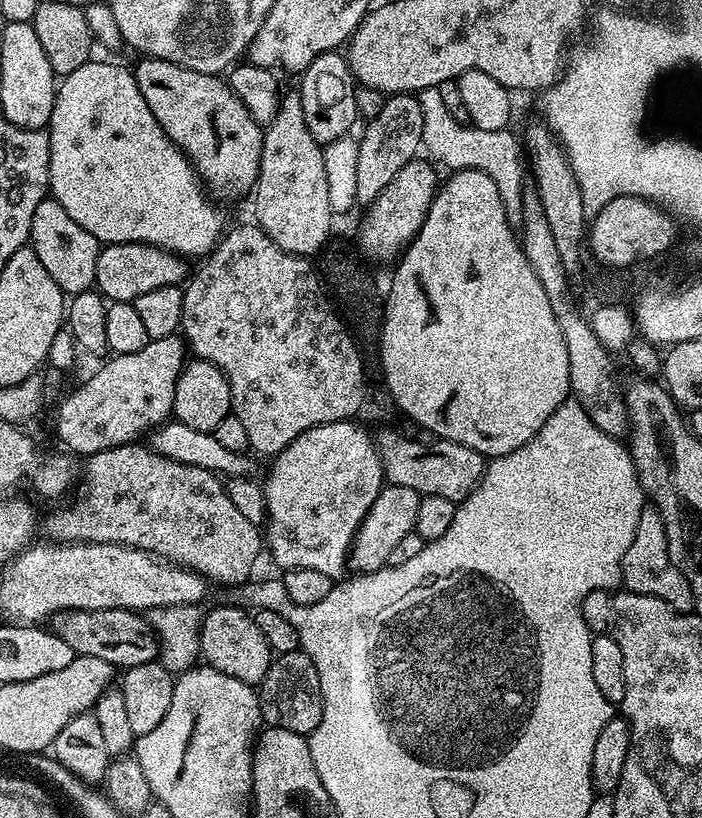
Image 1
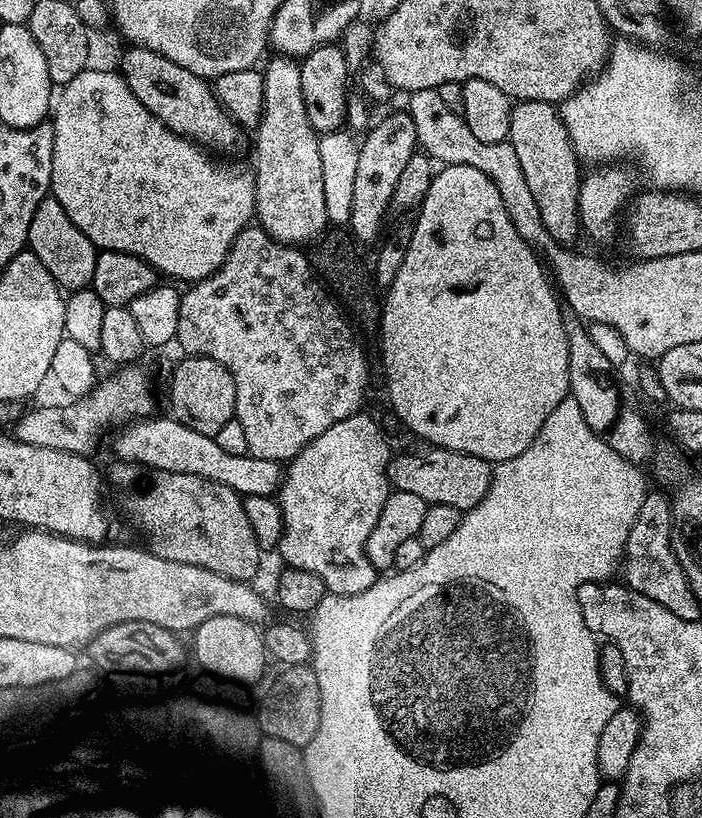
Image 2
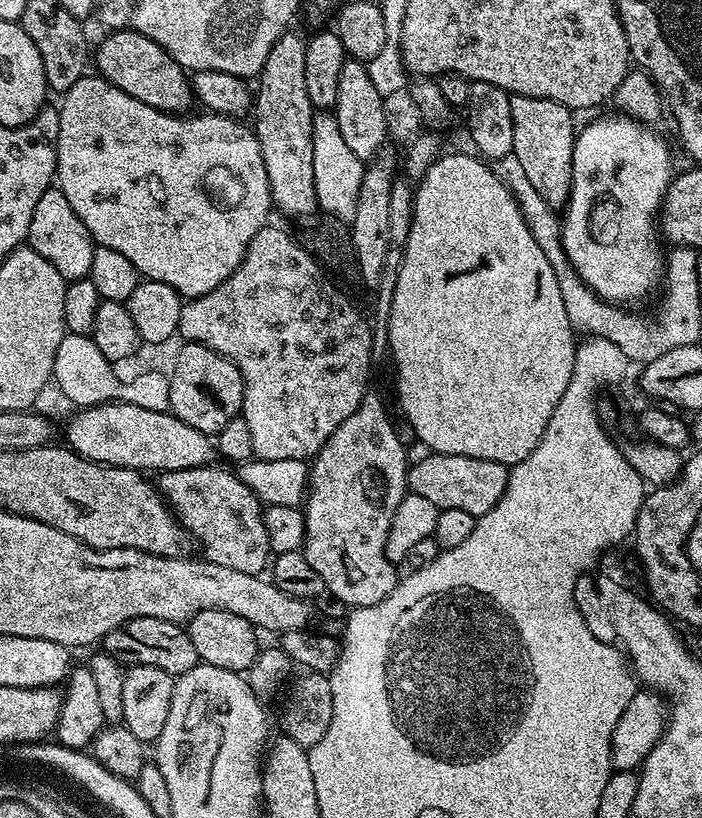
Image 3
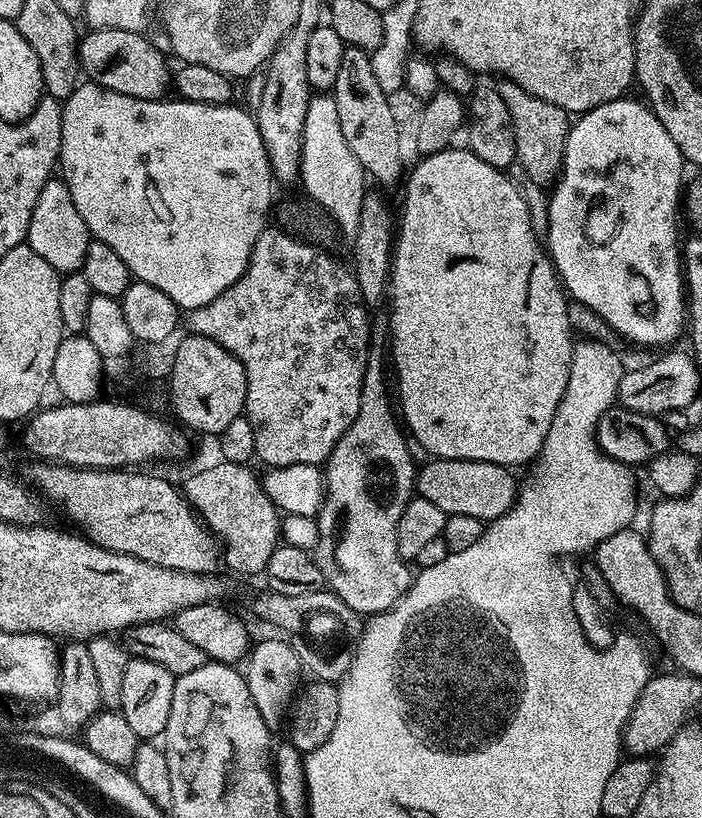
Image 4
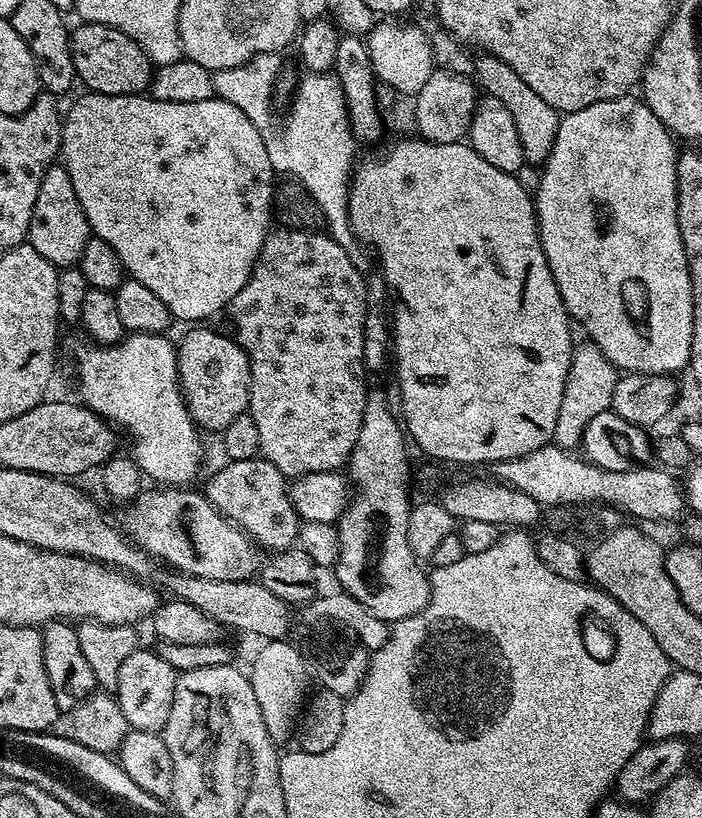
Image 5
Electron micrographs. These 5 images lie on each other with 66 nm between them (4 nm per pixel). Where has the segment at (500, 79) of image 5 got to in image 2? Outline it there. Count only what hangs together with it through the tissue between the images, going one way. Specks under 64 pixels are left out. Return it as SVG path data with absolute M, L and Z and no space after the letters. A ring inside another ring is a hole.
M521 100L513 103L507 143L512 144L514 154L518 154L518 163L522 166L526 187L534 197L534 202L538 202L538 214L542 214L546 230L550 230L550 234L559 244L571 245L573 243L571 240L582 232L580 227L582 161L576 155L564 119L560 116L559 107L541 100Z

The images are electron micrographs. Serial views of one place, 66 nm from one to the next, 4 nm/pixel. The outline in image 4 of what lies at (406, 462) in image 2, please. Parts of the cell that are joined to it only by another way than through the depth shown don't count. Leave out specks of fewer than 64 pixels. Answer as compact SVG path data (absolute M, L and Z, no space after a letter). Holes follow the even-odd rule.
M432 458L429 464L419 469L415 491L426 502L434 502L445 517L467 514L485 522L505 516L516 504L518 483L509 469L502 464L482 462L481 460L442 460Z

